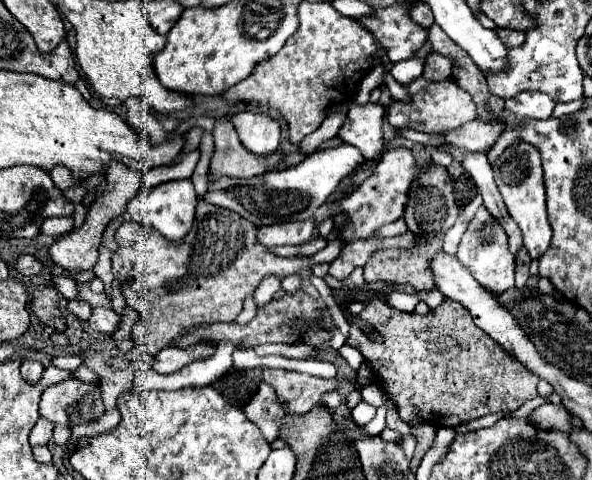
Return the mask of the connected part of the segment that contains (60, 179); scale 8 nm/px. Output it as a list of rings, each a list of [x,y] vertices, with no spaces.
[[[55,167],[55,169],[51,171],[51,179],[55,181],[55,185],[57,185],[59,189],[69,189],[69,187],[81,185],[79,181],[75,181],[75,179],[69,175],[69,171],[65,171],[65,167]]]

